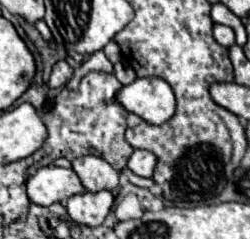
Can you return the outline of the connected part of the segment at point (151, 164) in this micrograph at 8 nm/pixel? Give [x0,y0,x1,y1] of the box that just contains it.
[127,150,157,178]

